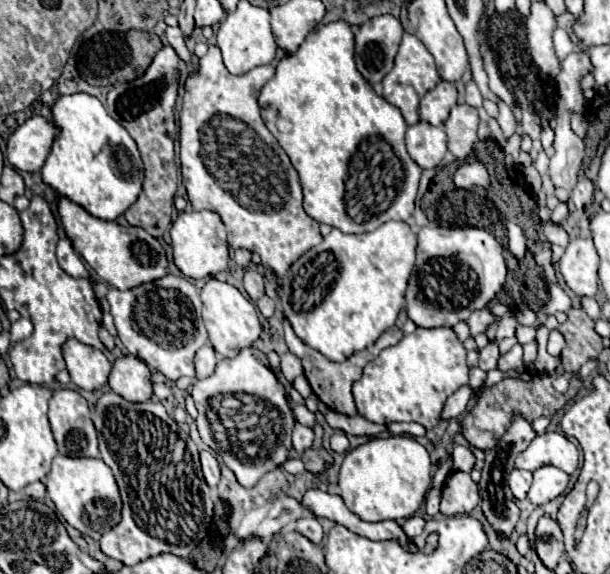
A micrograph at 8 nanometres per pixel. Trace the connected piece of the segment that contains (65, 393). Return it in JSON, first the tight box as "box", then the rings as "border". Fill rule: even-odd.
{"box":[50,388,98,458],"border":[[[60,388],[54,392],[54,396],[50,398],[50,426],[54,432],[54,440],[58,444],[58,452],[62,456],[72,456],[72,458],[98,458],[98,436],[96,436],[96,428],[90,420],[90,410],[88,410],[88,402],[74,390],[68,388]]]}

